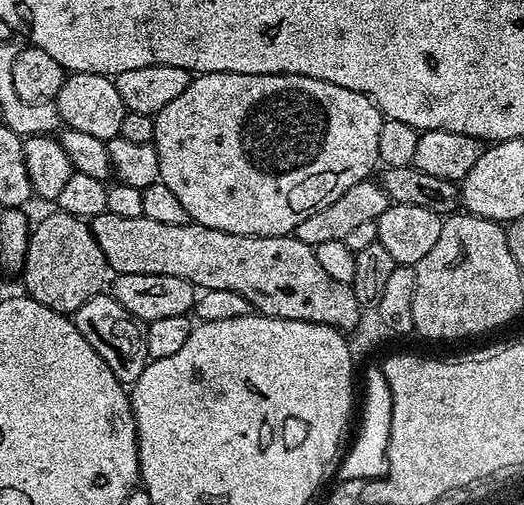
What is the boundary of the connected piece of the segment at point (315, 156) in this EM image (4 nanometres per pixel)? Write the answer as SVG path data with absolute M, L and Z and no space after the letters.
M202 72L191 77L188 88L172 100L172 104L164 104L157 114L153 115L156 160L160 162L159 179L184 204L184 212L188 212L191 220L199 222L220 232L233 234L251 234L257 238L285 238L293 235L296 224L304 220L304 216L312 216L324 204L332 204L343 192L348 192L352 184L365 182L371 177L374 166L379 165L376 147L380 140L380 124L383 113L377 104L366 94L352 92L352 88L340 88L340 84L328 84L328 80L316 80L312 76L284 74L281 72Z

